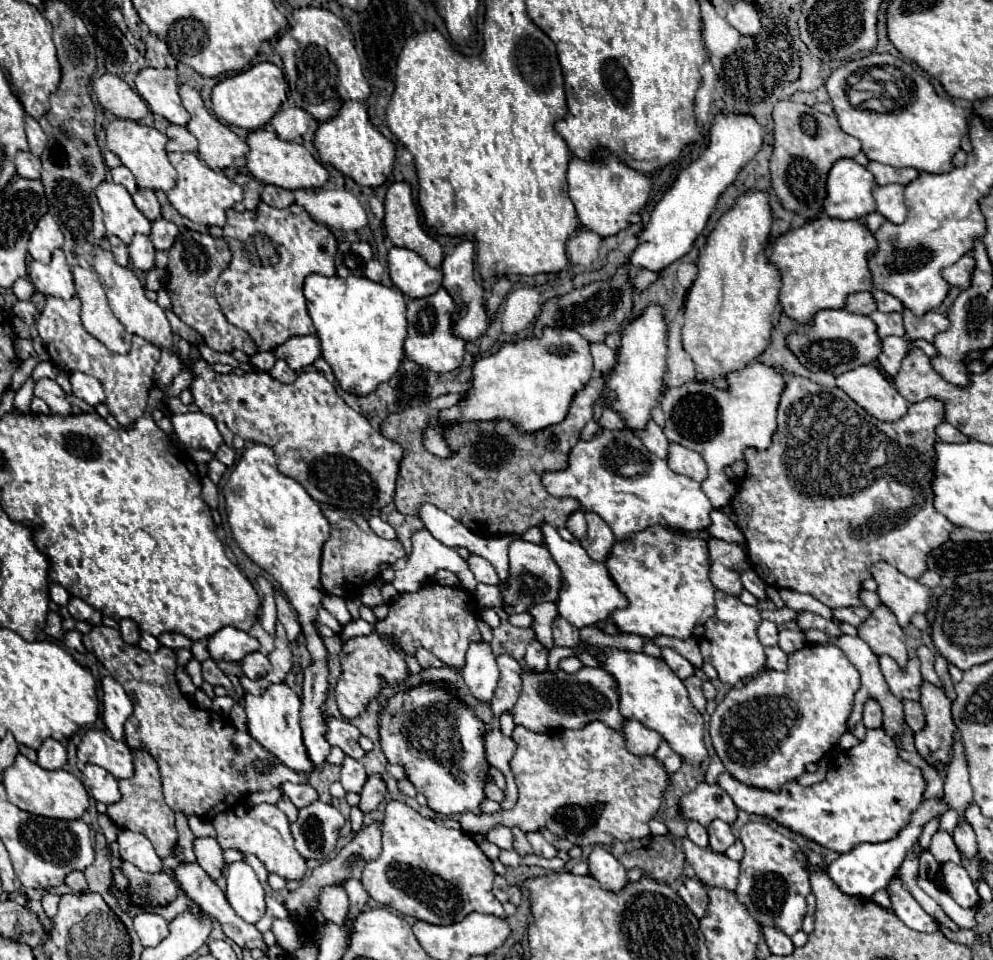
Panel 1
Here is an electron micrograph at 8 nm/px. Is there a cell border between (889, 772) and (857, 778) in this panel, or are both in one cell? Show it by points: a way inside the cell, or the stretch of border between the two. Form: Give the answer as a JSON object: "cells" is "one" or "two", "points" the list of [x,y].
{"cells":"one","points":[[874,777]]}

